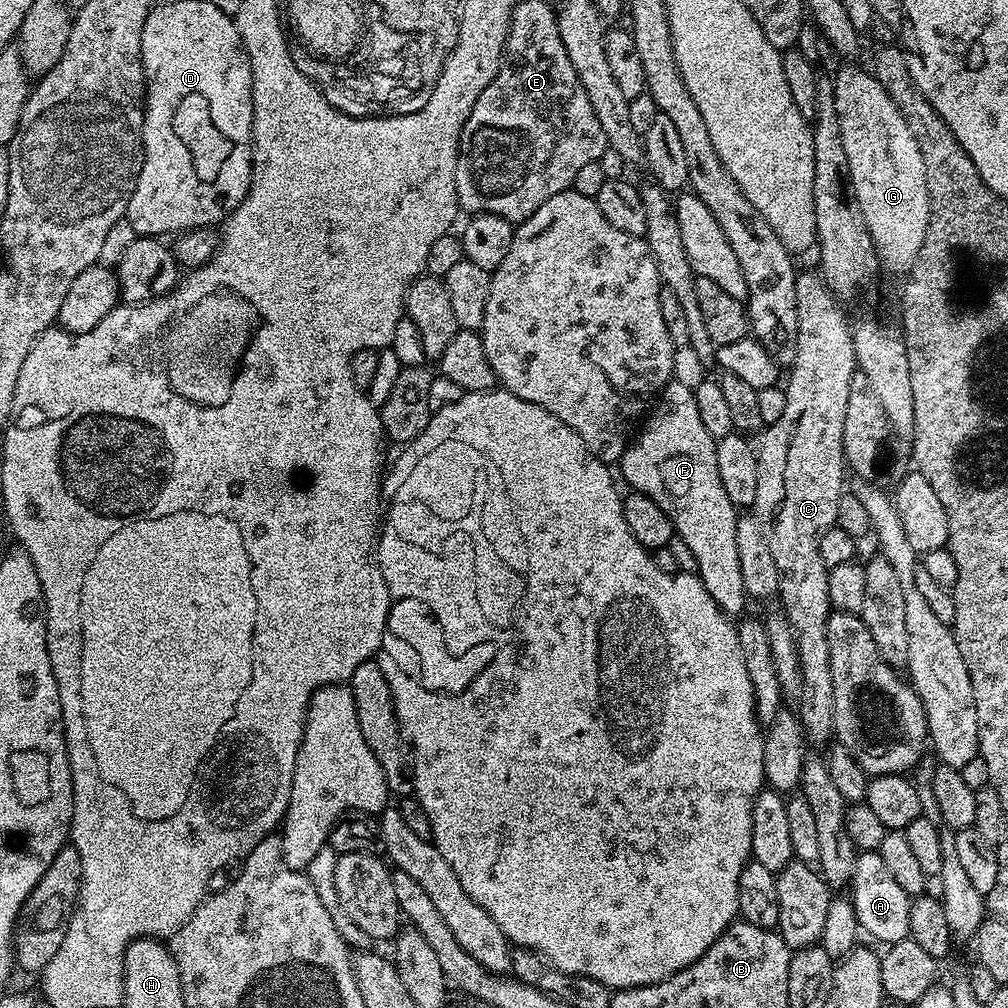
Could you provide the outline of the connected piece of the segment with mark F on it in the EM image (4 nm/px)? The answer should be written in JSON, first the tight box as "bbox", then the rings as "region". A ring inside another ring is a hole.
{"bbox":[618,380,746,618],"region":[[[669,380],[618,463],[631,491],[654,498],[666,518],[670,518],[673,533],[690,546],[698,562],[696,575],[706,590],[710,590],[714,602],[729,618],[739,617],[746,593],[734,539],[738,509],[726,495],[722,478],[718,478],[716,441],[698,415],[698,402],[694,402],[694,390],[690,386]]]}

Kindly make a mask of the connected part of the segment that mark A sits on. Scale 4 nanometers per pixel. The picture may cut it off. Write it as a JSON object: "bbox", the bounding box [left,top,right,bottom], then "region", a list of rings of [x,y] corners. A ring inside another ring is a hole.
{"bbox":[850,851,912,945],"region":[[[861,851],[857,855],[850,881],[850,899],[861,929],[867,935],[869,932],[874,939],[881,940],[881,945],[897,944],[909,939],[912,897],[902,890],[902,886],[898,886],[889,868],[882,863],[879,851]]]}

